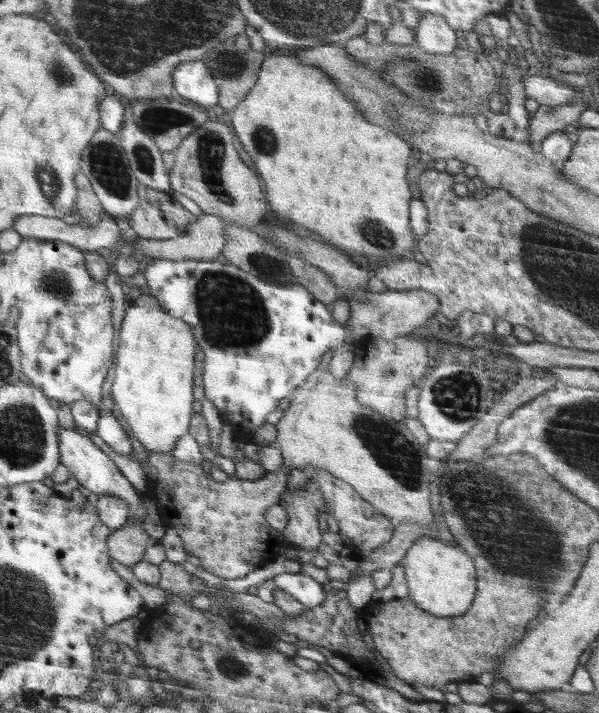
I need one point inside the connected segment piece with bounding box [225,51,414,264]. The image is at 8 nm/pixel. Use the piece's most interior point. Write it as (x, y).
(344, 179)

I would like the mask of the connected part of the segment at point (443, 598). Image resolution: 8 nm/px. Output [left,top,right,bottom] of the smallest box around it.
[402,537,476,617]

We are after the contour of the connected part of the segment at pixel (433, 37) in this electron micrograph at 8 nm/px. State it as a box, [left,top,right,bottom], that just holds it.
[415,14,458,55]

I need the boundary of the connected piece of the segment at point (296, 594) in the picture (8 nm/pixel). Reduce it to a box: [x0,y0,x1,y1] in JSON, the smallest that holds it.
[270,574,324,608]

